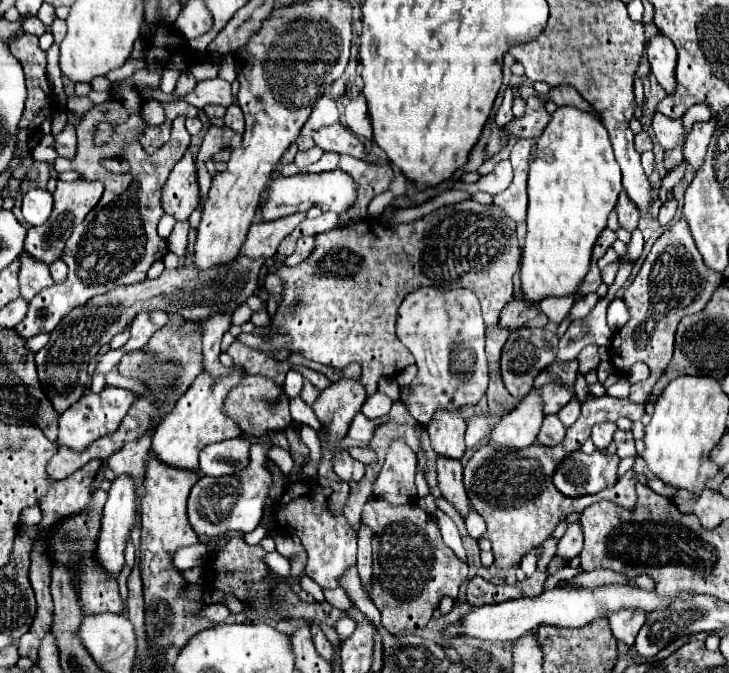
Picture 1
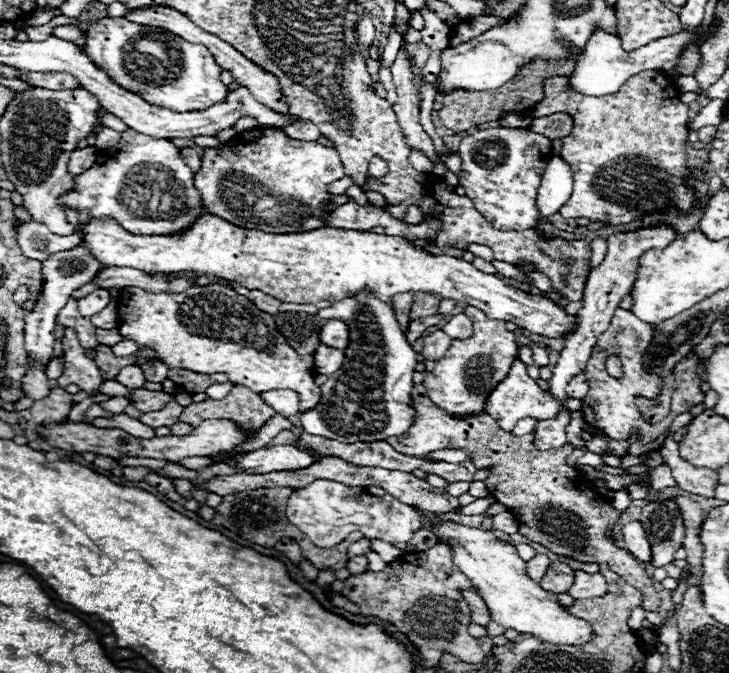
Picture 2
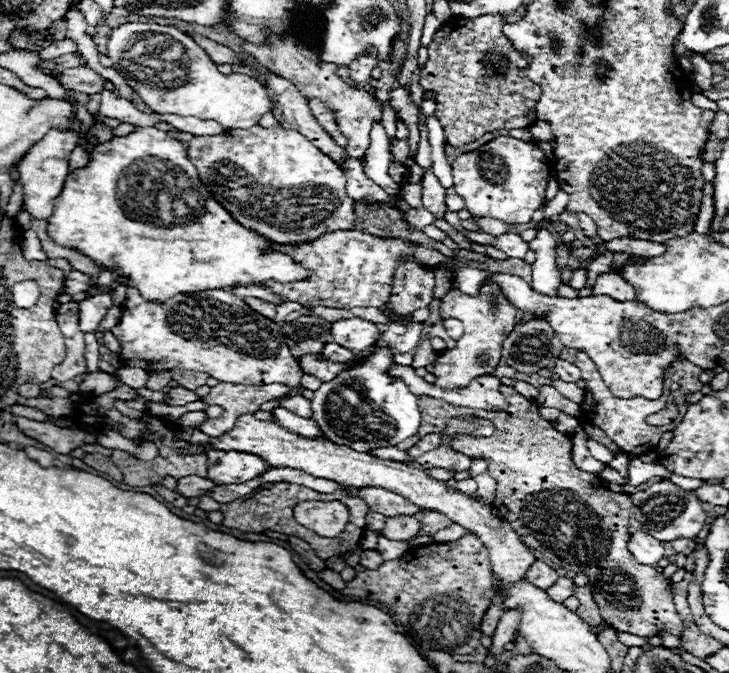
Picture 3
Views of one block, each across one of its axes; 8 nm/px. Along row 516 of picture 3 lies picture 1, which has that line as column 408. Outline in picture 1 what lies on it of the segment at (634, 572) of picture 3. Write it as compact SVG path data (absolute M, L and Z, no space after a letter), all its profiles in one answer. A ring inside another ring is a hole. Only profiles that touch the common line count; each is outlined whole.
M370 500L364 506L362 518L374 532L372 550L376 564L370 596L382 614L384 628L392 634L422 630L442 596L458 596L458 588L468 576L468 564L442 542L434 516L414 502L394 508L382 500Z

